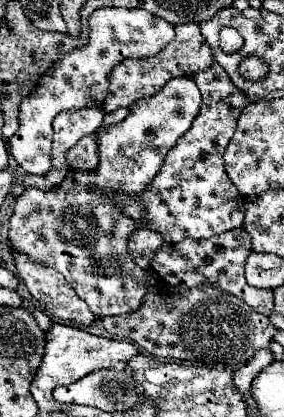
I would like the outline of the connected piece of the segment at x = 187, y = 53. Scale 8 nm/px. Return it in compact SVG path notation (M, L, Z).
M188 23L188 25L178 25L174 29L176 29L174 41L168 43L160 53L152 57L142 57L142 59L126 59L112 69L108 95L102 105L104 113L112 113L114 109L120 109L120 107L130 107L136 99L142 99L160 91L174 77L184 77L184 75L190 77L196 71L212 67L214 55L210 45L206 45L206 39L200 33L200 25Z

